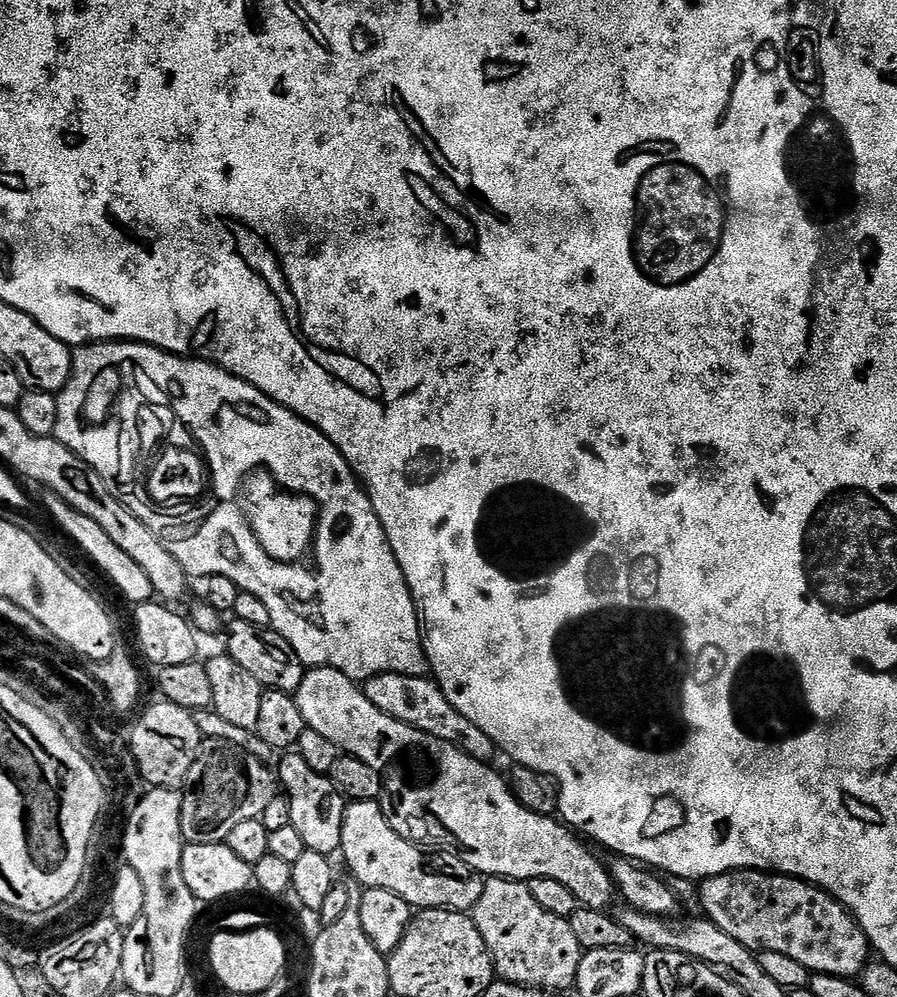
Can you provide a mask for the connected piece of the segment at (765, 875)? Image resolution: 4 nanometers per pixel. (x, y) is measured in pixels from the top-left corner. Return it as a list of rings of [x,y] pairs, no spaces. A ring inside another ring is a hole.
[[[737,868],[735,872],[709,876],[699,888],[703,915],[752,952],[759,954],[766,950],[778,950],[809,965],[813,973],[825,972],[845,978],[859,977],[869,963],[870,945],[862,926],[853,918],[848,908],[842,906],[829,892],[824,892],[805,880],[796,880],[792,876],[759,868]]]

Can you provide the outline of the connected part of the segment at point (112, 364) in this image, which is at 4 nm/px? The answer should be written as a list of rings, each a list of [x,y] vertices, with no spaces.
[[[105,340],[77,347],[72,353],[72,377],[57,395],[56,401],[56,439],[77,452],[94,470],[98,470],[108,489],[160,539],[162,546],[166,546],[174,558],[178,558],[189,577],[222,574],[240,587],[241,592],[262,598],[270,614],[271,629],[294,648],[298,658],[308,668],[333,668],[357,682],[383,672],[422,676],[429,671],[428,658],[424,654],[420,615],[416,613],[410,586],[402,574],[402,566],[398,566],[398,558],[394,558],[386,530],[363,483],[357,480],[346,458],[342,458],[334,442],[330,442],[330,438],[326,438],[326,434],[319,432],[310,422],[286,410],[262,394],[262,390],[250,386],[250,382],[230,374],[209,360],[175,356],[173,352],[149,344],[139,344],[137,340]]]

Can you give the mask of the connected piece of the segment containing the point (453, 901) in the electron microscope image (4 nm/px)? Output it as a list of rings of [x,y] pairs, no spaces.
[[[353,800],[345,807],[340,852],[357,885],[390,890],[416,910],[448,908],[451,912],[467,913],[482,898],[486,880],[481,873],[454,854],[425,850],[402,838],[384,817],[383,807],[374,800]]]

